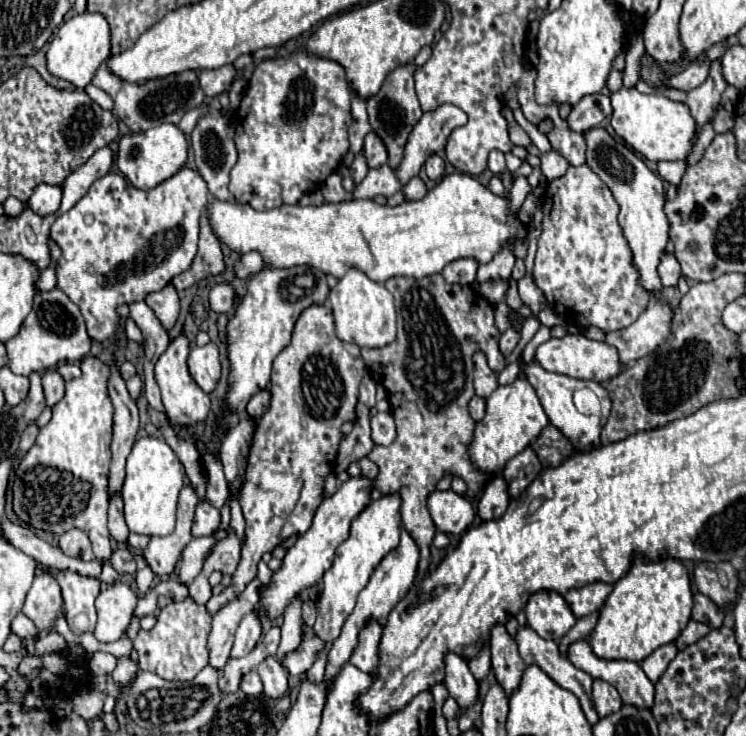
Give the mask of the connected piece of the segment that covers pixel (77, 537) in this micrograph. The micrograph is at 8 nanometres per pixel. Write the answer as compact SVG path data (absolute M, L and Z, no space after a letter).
M73 528L73 530L67 530L65 534L61 534L59 548L67 556L73 556L73 558L79 558L79 560L85 560L85 562L95 560L95 554L93 554L93 548L91 548L91 540L79 528Z

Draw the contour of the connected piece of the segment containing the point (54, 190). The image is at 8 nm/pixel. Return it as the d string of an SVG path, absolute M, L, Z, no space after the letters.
M41 184L29 198L29 208L39 216L49 216L49 214L57 212L59 204L61 204L61 188L59 186Z

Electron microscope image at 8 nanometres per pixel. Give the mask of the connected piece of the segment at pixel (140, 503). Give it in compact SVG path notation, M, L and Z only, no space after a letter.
M143 436L135 442L127 458L127 476L123 482L125 522L129 532L145 536L165 536L173 532L177 496L183 488L185 468L163 438Z

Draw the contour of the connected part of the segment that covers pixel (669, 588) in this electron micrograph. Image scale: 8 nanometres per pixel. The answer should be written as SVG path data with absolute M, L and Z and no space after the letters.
M665 556L657 564L645 564L635 558L629 574L613 586L613 592L605 600L589 644L599 658L641 662L659 646L677 640L691 620L691 606L691 580L679 560Z

